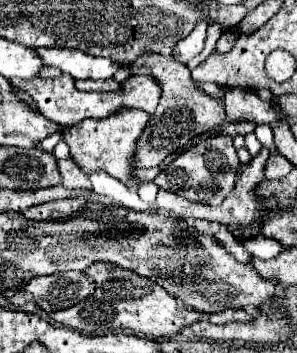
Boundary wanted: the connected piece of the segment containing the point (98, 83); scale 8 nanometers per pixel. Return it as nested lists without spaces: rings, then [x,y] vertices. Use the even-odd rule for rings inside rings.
[[[113,78],[107,80],[77,80],[75,86],[85,92],[111,92],[121,88]]]

